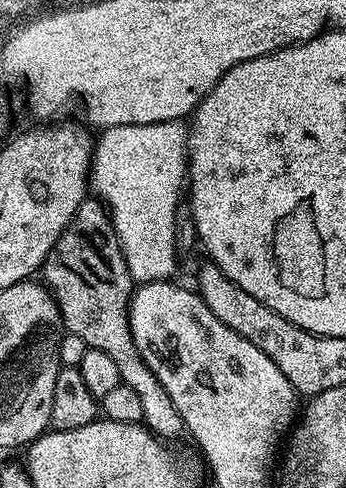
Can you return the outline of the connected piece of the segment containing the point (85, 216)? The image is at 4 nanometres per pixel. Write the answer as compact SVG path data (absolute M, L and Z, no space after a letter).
M87 199L76 207L76 215L72 215L68 227L64 227L52 251L48 251L40 277L58 304L65 332L80 335L87 349L104 351L104 355L116 363L122 384L136 391L142 412L141 424L167 443L174 443L178 436L183 436L180 411L176 411L168 391L164 391L160 379L152 375L140 351L136 351L130 330L130 294L134 292L136 282L128 271L110 214L101 201Z

